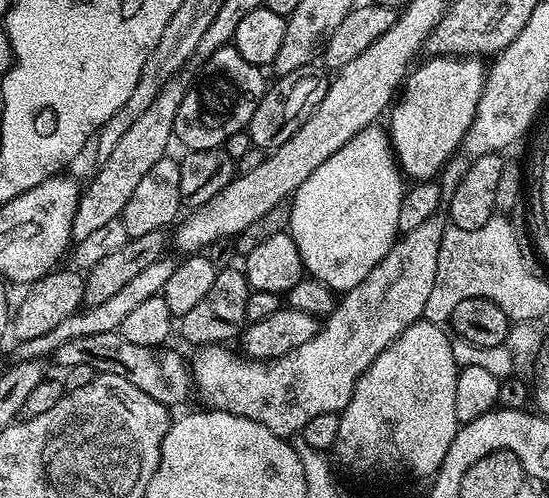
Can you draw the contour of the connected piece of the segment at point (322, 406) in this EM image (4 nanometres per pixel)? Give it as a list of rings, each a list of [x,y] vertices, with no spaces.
[[[437,213],[430,217],[430,221],[422,221],[418,229],[400,235],[384,260],[354,289],[343,292],[331,315],[323,320],[320,332],[310,337],[306,345],[298,345],[298,349],[282,357],[271,361],[249,359],[240,353],[235,355],[228,345],[199,348],[196,356],[190,359],[190,374],[195,394],[200,394],[204,402],[201,404],[213,411],[229,411],[232,415],[258,421],[276,435],[285,437],[303,432],[306,421],[310,421],[310,417],[318,417],[318,413],[342,412],[354,393],[360,375],[408,326],[423,316],[430,289],[434,289],[438,249],[445,226],[445,216]]]

